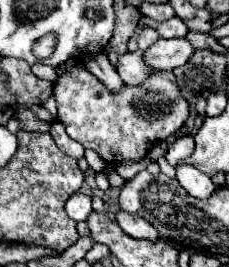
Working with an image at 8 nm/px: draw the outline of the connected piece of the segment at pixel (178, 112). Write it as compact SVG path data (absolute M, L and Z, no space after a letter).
M75 60L61 64L57 74L59 78L53 84L53 94L57 98L59 122L73 140L83 148L95 150L109 164L143 158L153 144L175 134L189 118L189 104L181 96L173 72L155 72L147 82L125 86L117 94L103 88L103 82Z

